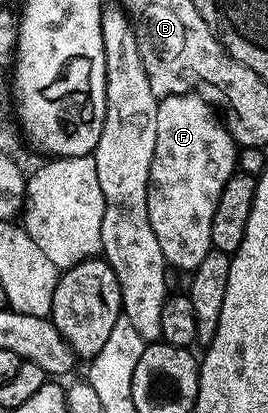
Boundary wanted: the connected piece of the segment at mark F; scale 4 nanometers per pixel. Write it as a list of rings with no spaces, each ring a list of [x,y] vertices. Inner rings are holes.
[[[180,90],[160,97],[147,210],[151,228],[159,238],[159,248],[163,250],[163,258],[170,269],[182,268],[185,274],[192,273],[213,248],[211,218],[215,218],[215,206],[219,206],[219,194],[223,194],[223,186],[227,186],[227,182],[235,175],[238,151],[239,145],[225,127],[218,109],[216,112],[203,97]]]

